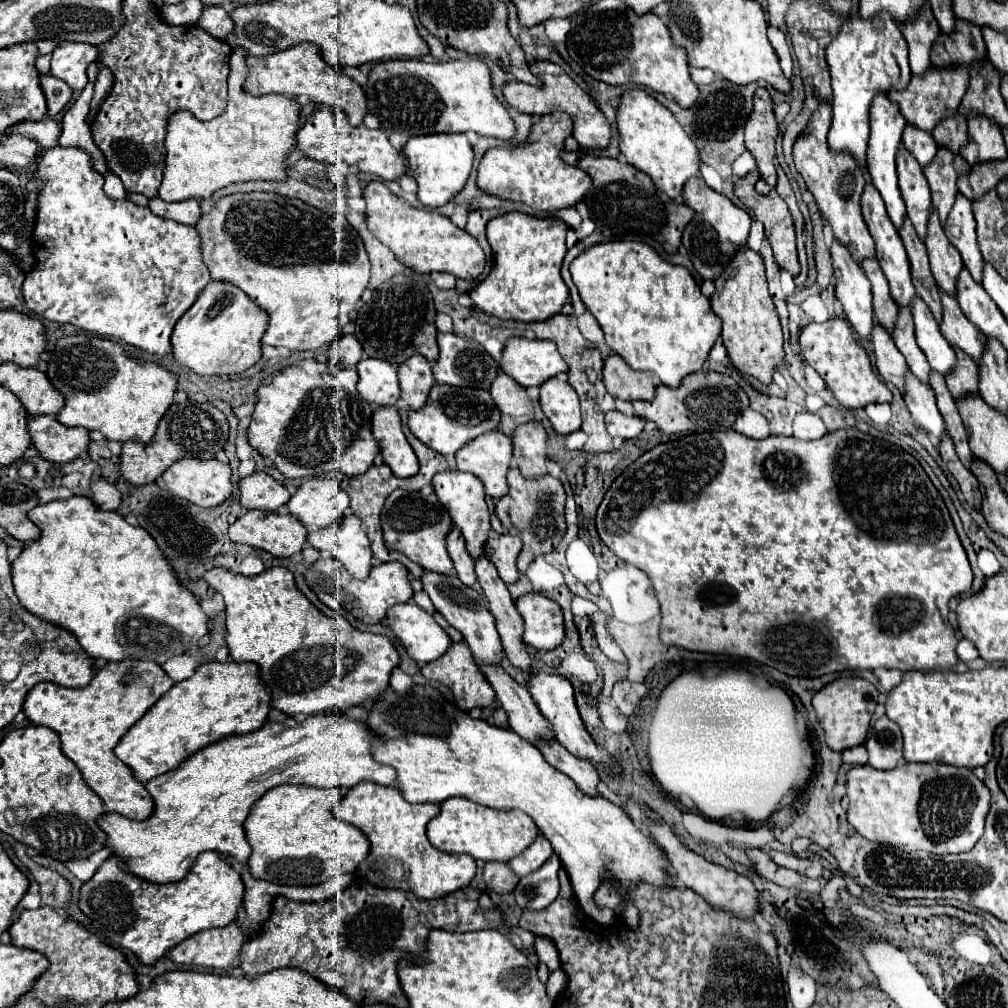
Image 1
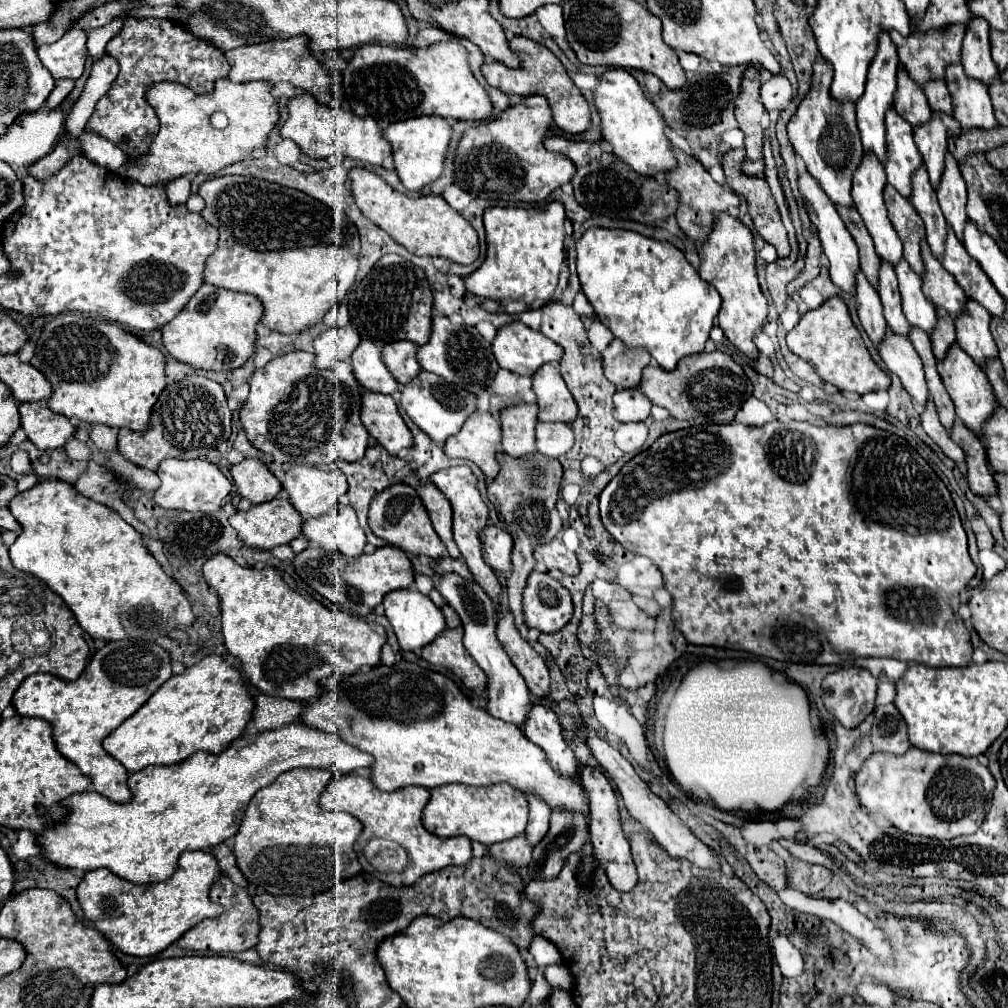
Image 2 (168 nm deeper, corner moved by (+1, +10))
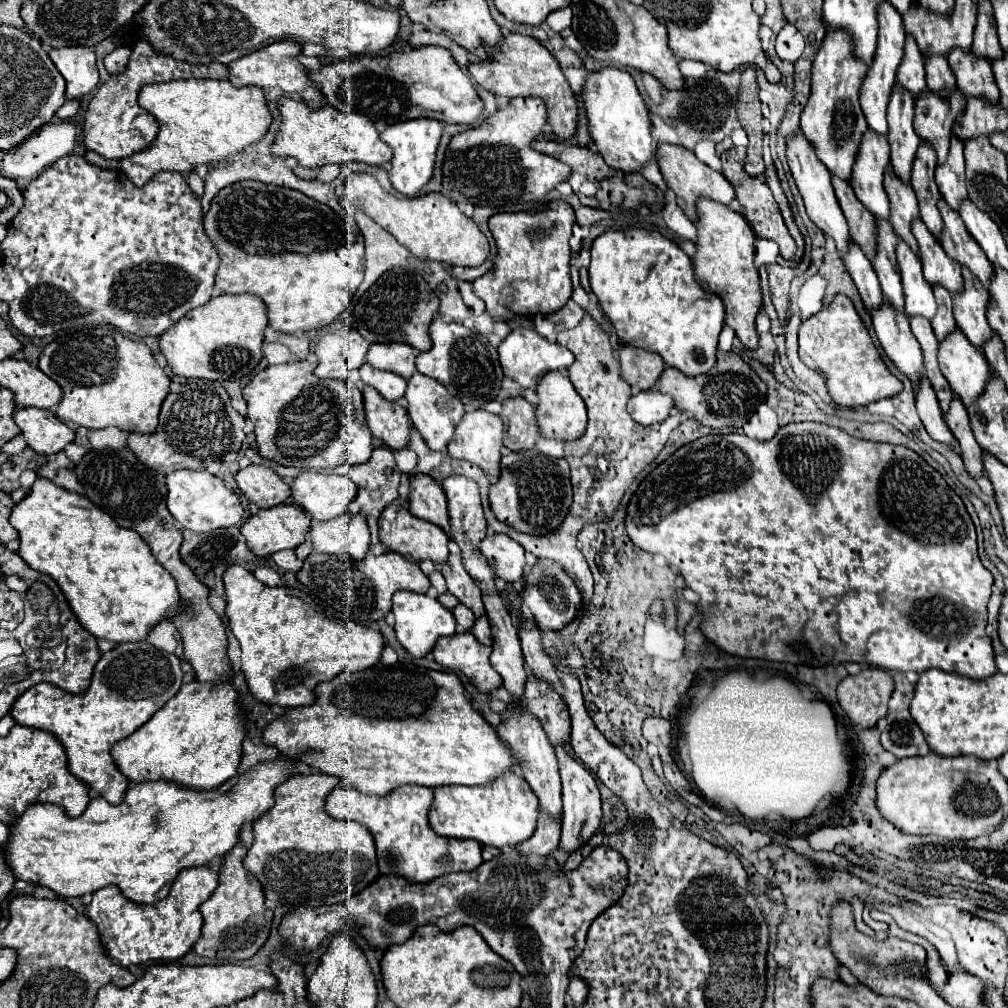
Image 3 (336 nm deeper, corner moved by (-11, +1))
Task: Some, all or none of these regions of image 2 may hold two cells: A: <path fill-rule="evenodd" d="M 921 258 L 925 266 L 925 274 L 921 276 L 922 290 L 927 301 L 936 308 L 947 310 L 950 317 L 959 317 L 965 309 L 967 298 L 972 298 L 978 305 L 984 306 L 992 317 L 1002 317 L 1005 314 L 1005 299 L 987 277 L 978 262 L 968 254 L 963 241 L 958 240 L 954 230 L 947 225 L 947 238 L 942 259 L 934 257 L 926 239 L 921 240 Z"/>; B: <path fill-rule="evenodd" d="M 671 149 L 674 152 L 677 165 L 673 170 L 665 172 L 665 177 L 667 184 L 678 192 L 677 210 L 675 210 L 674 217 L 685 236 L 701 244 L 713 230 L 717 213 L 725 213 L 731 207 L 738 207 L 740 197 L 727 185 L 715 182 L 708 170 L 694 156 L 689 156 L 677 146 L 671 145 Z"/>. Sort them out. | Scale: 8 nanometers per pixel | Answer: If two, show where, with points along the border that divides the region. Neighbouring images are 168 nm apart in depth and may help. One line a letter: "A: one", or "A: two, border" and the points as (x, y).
A: two, border (941, 259), (940, 264), (953, 277), (967, 297)
B: one

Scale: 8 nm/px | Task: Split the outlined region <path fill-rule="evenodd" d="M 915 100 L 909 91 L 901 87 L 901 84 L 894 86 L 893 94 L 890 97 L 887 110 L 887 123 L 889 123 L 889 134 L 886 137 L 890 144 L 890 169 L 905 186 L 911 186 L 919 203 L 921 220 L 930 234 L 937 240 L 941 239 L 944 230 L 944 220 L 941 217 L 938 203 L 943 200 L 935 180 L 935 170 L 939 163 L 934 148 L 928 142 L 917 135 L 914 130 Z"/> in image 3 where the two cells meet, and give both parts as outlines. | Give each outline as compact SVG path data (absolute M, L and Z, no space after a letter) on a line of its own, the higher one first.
M901 84L894 86L893 94L890 97L887 110L887 123L889 123L889 134L886 137L890 144L890 169L905 186L911 186L911 173L913 171L914 159L917 158L918 148L921 147L923 139L914 130L915 100L909 91L901 87Z
M928 142L921 143L913 163L911 187L918 199L921 220L930 234L940 240L944 230L944 220L938 207L938 203L943 198L935 180L937 166L939 163L934 148Z

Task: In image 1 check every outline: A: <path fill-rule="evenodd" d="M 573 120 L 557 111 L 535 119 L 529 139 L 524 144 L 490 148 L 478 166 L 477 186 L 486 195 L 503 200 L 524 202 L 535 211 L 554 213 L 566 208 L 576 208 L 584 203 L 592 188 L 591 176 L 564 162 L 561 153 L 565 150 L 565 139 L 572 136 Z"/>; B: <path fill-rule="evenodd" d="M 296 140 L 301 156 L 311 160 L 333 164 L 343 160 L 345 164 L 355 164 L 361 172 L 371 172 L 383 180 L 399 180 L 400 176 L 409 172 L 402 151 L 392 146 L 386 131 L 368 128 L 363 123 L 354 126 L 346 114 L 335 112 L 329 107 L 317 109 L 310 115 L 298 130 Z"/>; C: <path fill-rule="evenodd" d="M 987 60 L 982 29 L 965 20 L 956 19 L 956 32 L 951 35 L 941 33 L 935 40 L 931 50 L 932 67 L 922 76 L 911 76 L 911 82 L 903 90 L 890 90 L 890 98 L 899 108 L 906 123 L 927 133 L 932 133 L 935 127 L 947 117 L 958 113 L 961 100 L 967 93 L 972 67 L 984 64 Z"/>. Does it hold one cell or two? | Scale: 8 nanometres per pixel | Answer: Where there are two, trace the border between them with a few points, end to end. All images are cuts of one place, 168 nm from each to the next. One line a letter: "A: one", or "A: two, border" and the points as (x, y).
A: one
B: one
C: two, border (932, 67), (946, 70), (956, 66), (964, 66), (968, 70)

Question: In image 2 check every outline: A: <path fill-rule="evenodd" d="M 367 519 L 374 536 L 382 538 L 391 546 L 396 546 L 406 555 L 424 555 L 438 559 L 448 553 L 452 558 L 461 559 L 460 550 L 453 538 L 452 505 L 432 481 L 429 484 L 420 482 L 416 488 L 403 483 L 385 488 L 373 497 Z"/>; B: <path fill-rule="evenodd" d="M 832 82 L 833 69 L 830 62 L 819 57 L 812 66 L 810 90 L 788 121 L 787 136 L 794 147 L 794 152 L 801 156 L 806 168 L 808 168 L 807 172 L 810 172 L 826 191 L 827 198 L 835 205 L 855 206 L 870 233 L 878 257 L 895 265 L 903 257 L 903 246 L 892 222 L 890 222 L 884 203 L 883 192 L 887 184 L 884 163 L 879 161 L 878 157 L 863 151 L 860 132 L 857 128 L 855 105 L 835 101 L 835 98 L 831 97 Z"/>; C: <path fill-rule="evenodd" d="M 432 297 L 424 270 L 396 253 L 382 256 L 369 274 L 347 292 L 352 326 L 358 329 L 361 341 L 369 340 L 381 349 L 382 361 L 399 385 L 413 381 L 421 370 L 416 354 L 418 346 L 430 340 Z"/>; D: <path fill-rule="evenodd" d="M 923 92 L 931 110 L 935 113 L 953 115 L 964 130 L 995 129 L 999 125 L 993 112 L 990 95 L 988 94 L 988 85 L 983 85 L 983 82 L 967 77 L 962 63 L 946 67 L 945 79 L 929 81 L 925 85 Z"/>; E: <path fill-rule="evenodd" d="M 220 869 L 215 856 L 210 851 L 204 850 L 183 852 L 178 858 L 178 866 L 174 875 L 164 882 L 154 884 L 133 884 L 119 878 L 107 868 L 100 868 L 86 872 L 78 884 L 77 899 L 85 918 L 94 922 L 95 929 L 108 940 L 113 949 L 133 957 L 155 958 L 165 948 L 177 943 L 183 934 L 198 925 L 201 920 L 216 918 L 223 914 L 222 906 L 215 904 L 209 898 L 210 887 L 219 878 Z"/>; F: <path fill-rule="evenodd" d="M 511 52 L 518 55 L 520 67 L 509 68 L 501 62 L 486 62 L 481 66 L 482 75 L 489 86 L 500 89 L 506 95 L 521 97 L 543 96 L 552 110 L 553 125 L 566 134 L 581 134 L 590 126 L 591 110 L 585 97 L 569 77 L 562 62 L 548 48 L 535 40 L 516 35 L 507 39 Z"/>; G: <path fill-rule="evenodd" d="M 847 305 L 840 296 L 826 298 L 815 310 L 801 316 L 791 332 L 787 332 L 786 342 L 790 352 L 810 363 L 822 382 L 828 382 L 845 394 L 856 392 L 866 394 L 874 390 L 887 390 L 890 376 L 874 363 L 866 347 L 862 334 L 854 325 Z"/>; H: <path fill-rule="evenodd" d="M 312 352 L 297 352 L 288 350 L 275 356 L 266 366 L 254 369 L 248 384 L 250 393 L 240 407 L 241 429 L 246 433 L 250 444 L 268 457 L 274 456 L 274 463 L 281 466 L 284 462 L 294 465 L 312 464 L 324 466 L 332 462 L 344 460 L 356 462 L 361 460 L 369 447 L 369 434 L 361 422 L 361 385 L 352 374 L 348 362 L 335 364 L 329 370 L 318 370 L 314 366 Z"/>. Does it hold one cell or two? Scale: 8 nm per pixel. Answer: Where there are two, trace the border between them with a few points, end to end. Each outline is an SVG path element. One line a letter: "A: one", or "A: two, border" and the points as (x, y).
A: two, border (415, 488), (417, 496), (429, 517), (431, 526), (447, 552)
B: two, border (863, 151), (861, 153), (861, 160), (852, 175), (850, 195), (853, 205)
C: two, border (417, 346), (413, 341), (400, 339), (389, 341), (381, 349)
D: two, border (945, 79), (944, 81), (951, 97), (951, 110), (953, 114)
E: one
F: one
G: one
H: one

